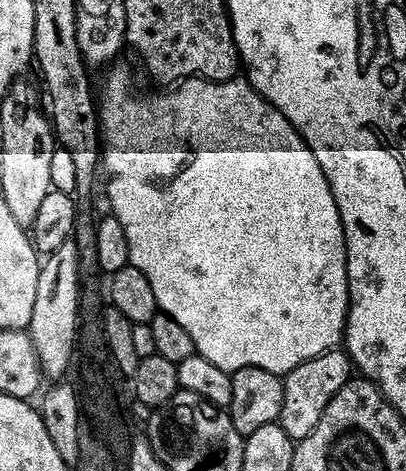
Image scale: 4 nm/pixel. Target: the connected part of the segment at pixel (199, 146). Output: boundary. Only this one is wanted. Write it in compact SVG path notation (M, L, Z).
M116 68L105 78L104 89L101 92L99 89L98 115L100 118L100 135L102 137L102 172L103 175L104 172L108 175L108 204L112 207L109 209L111 215L116 216L118 222L122 222L122 230L126 230L126 242L130 246L128 263L133 264L138 270L142 270L142 274L146 274L146 282L150 282L150 286L154 290L157 309L163 315L174 318L174 322L178 322L178 326L182 326L182 330L186 330L186 334L190 334L190 338L196 347L195 355L207 358L209 362L214 362L214 366L226 370L230 374L243 368L261 368L262 370L270 370L275 376L283 377L290 370L294 370L294 366L298 366L323 352L333 351L343 341L344 323L348 317L348 271L346 270L346 242L344 241L344 231L342 230L342 218L338 214L338 206L334 202L334 194L326 182L326 174L322 174L322 166L318 166L318 158L314 158L310 146L306 146L306 142L298 134L298 130L294 126L290 126L288 119L269 100L262 98L262 94L258 94L253 90L247 79L202 80L189 78L179 81L179 83L169 87L167 90L160 90L157 96L144 96L141 100L135 100L132 97L132 84L128 81L127 70Z

